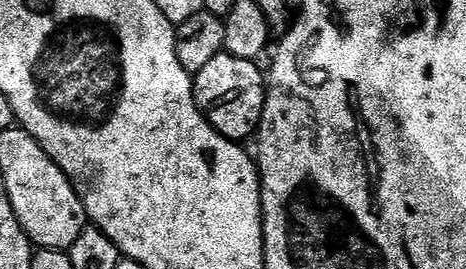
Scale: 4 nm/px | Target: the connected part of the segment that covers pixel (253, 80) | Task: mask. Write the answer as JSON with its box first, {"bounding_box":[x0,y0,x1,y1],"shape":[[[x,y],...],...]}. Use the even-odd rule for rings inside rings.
{"bounding_box":[192,52,266,143],"shape":[[[221,52],[194,76],[192,91],[197,108],[219,134],[232,142],[243,143],[244,138],[251,139],[260,128],[260,118],[264,114],[266,74],[256,65],[253,59]]]}

